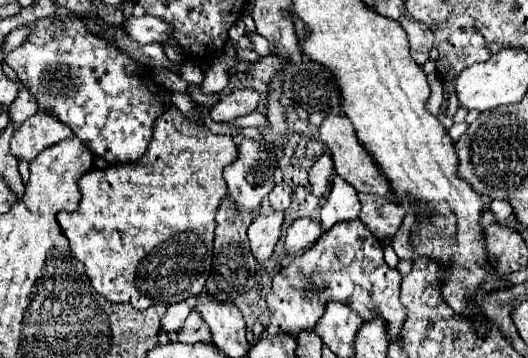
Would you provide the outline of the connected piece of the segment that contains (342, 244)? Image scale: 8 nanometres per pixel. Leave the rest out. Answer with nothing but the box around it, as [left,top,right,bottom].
[267,218,407,342]

